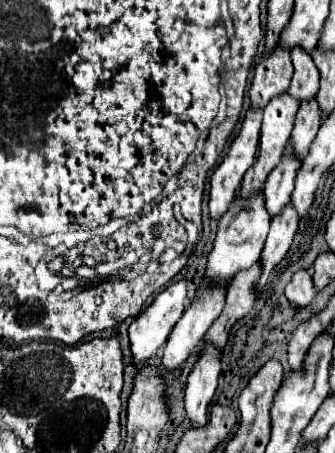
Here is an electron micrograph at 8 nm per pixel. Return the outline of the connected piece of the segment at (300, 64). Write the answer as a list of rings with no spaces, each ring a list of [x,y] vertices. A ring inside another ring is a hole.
[[[294,50],[292,54],[292,64],[294,64],[294,76],[292,84],[288,88],[288,94],[296,98],[298,102],[310,102],[316,98],[318,92],[318,68],[314,66],[314,60],[310,54],[304,50]]]

